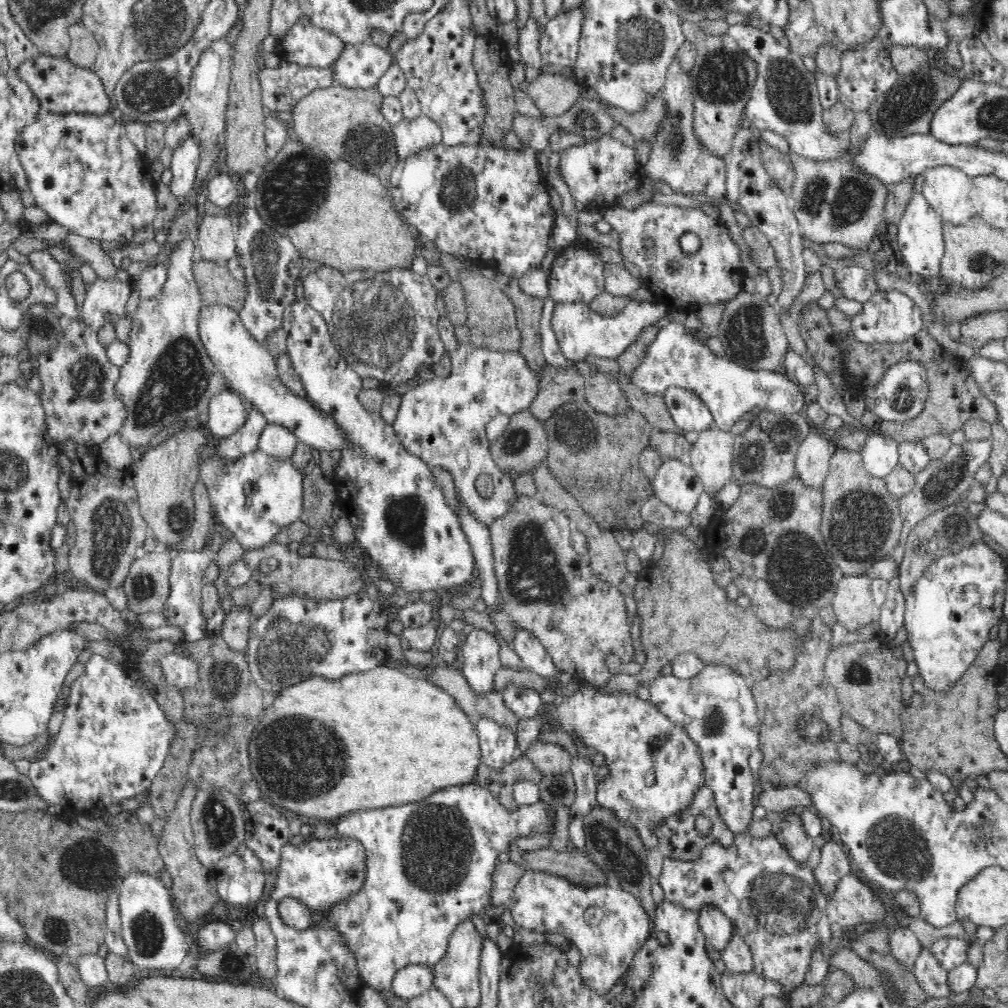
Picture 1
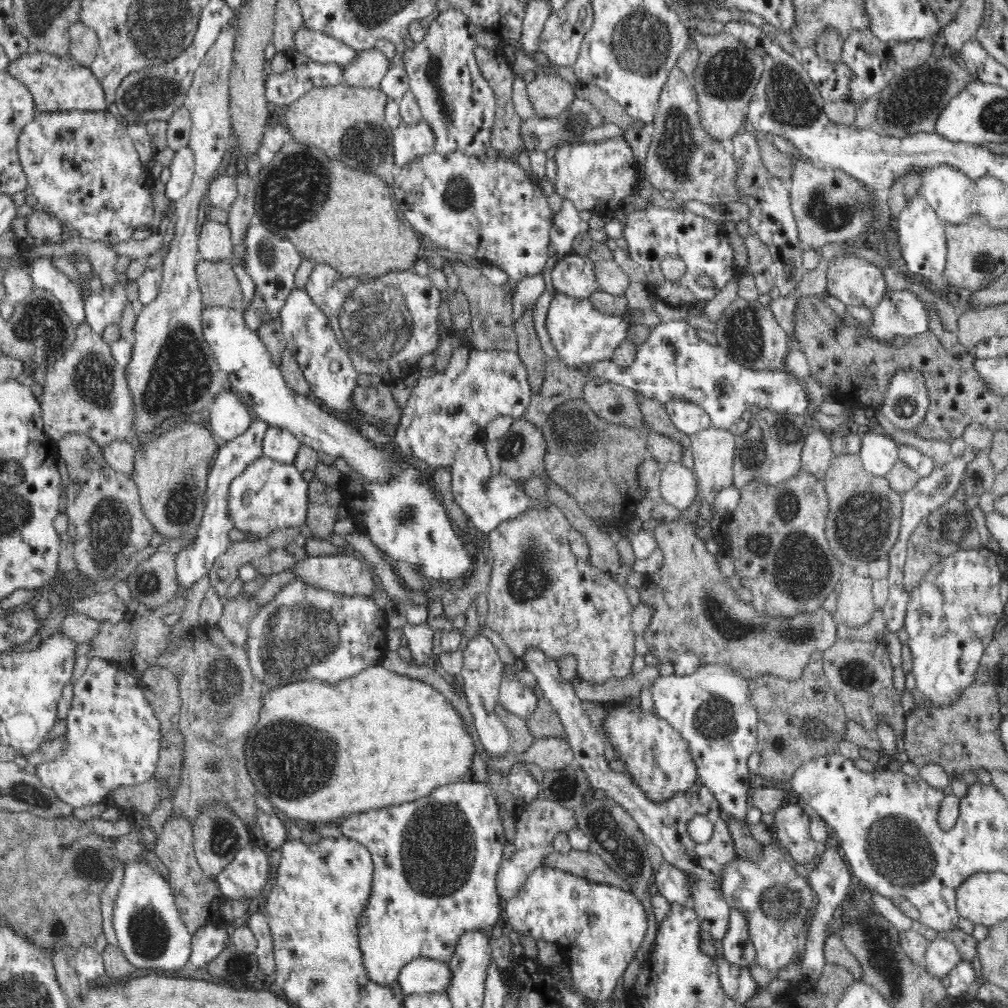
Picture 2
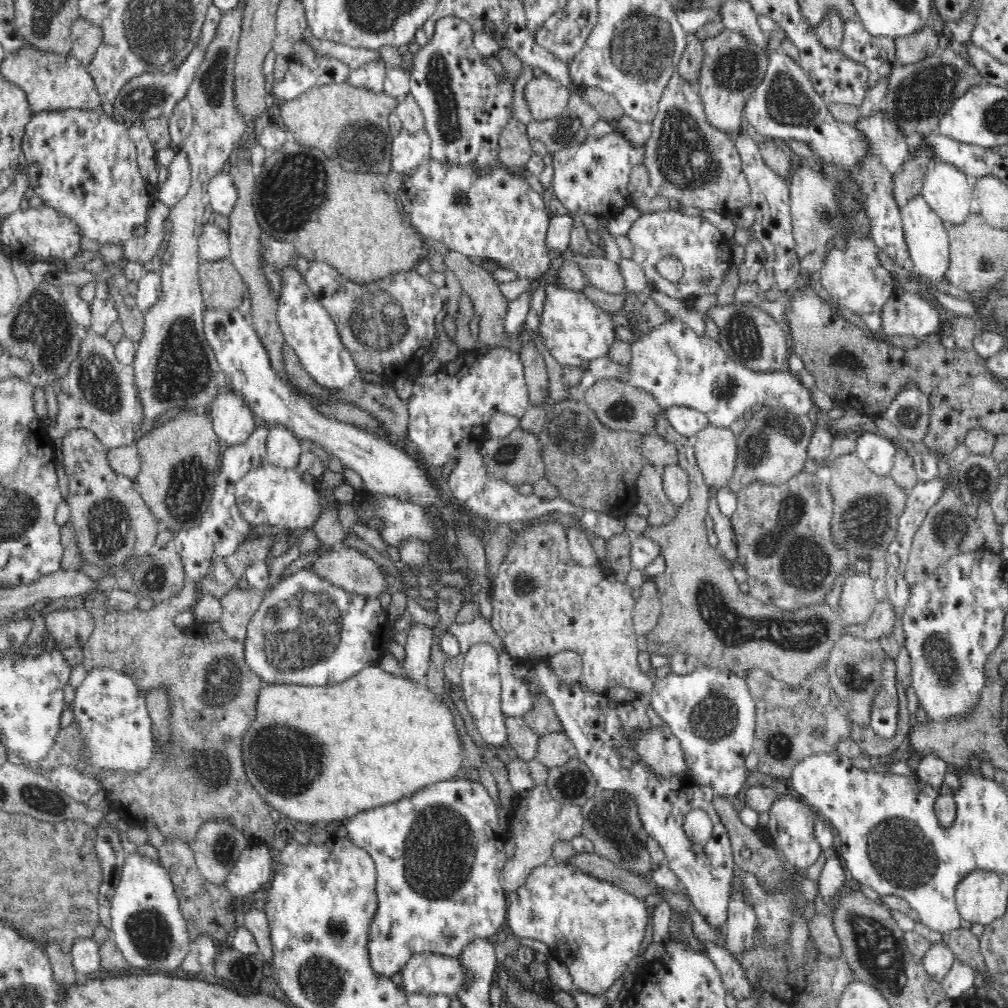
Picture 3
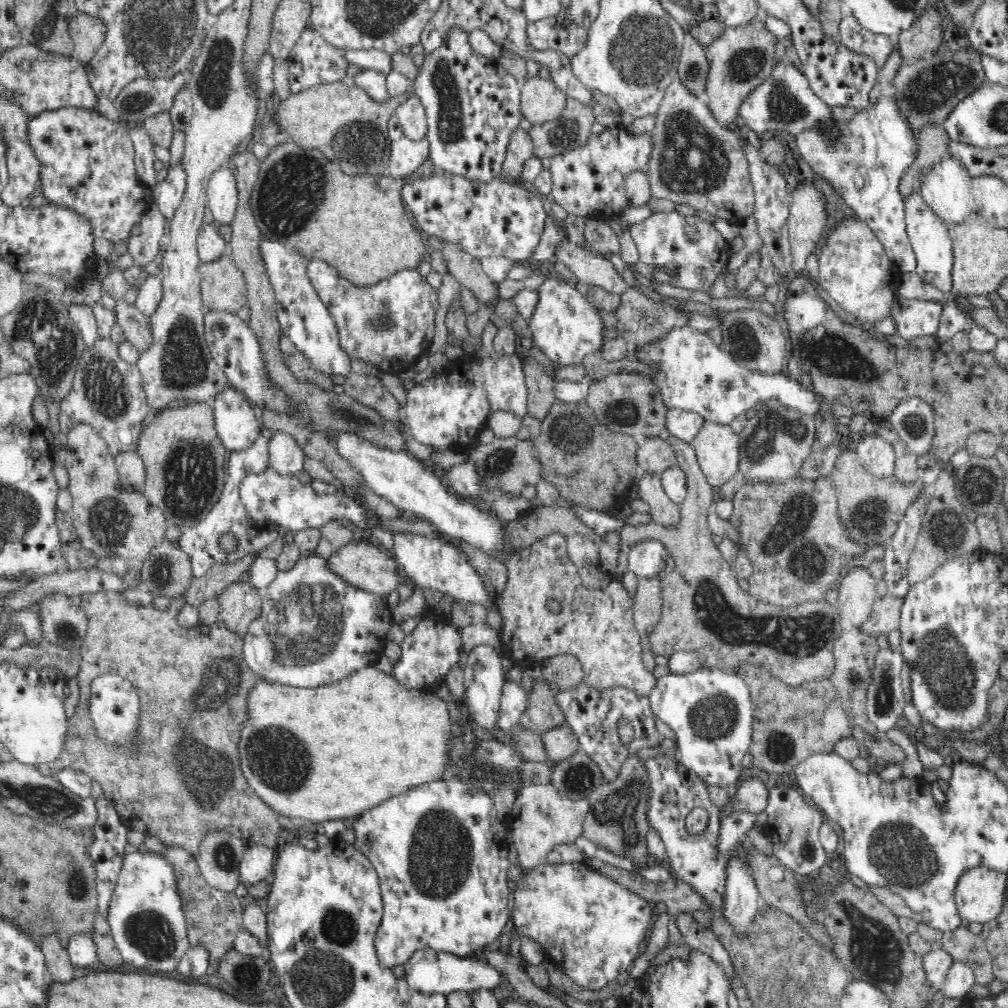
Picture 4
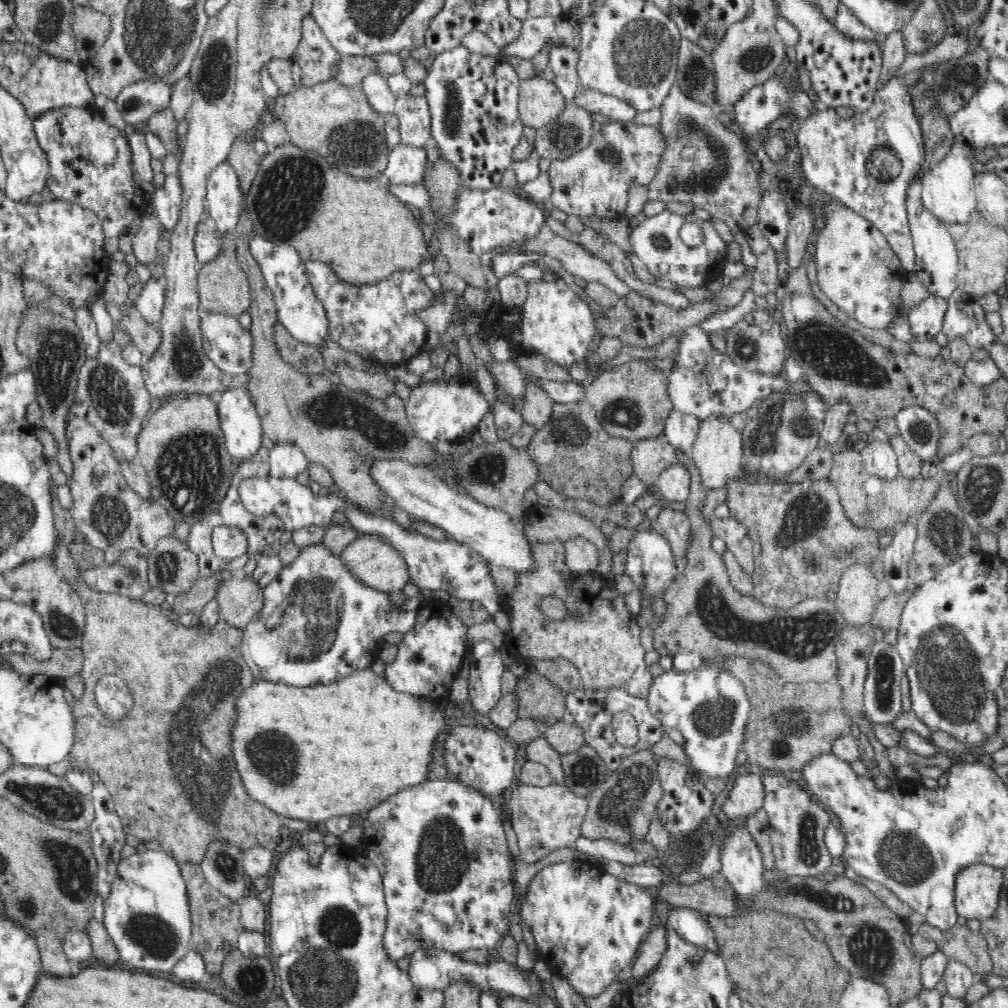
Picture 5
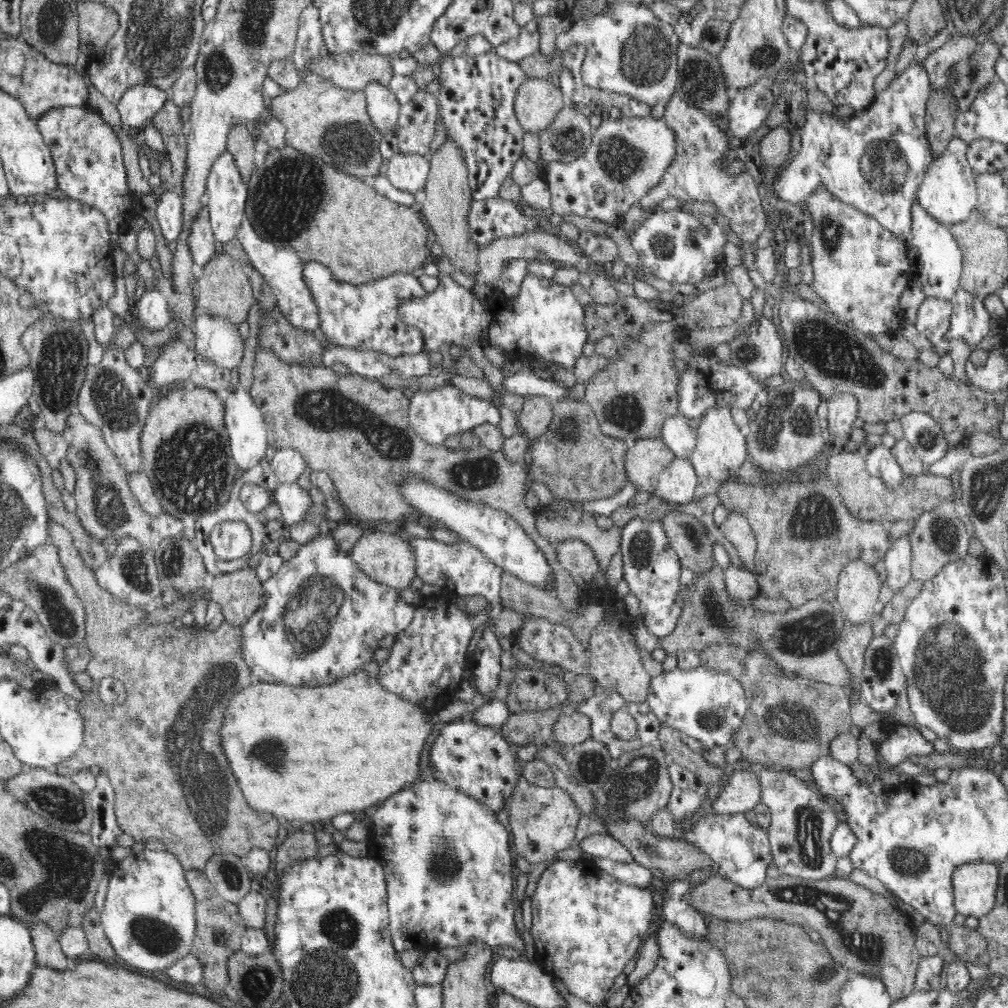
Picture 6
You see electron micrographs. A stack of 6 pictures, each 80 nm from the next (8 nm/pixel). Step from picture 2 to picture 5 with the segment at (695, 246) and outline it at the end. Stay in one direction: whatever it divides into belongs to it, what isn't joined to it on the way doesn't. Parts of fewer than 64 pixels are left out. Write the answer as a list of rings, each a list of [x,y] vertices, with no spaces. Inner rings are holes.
[[[666,209],[660,214],[648,217],[631,230],[631,244],[635,255],[648,267],[658,279],[666,279],[678,286],[692,287],[707,285],[720,276],[726,260],[726,243],[716,233],[710,222],[697,215],[683,216]],[[690,222],[702,230],[704,239],[698,246],[687,246],[680,239],[682,225]]]

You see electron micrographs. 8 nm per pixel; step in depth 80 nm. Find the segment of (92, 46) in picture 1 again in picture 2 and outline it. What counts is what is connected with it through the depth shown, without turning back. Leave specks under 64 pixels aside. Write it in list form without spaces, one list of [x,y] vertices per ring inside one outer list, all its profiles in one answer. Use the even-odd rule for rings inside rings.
[[[79,21],[70,26],[68,36],[70,37],[68,54],[80,64],[89,67],[99,49],[99,38],[95,30]]]

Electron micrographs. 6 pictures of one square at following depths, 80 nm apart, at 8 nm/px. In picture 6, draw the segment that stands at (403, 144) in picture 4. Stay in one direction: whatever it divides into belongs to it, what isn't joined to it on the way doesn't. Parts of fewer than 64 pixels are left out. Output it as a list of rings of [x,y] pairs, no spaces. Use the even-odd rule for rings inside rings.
[[[396,154],[384,170],[394,188],[422,194],[429,175],[429,160],[422,155]]]

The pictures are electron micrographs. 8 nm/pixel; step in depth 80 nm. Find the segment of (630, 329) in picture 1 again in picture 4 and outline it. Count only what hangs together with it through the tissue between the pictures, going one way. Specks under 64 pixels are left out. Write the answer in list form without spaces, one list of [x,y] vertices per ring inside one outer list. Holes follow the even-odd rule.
[[[545,280],[536,291],[538,300],[530,319],[526,320],[533,346],[540,349],[556,366],[562,367],[581,364],[586,355],[601,349],[605,342],[602,318],[598,309],[580,291],[574,291],[562,282],[558,287],[550,280]]]

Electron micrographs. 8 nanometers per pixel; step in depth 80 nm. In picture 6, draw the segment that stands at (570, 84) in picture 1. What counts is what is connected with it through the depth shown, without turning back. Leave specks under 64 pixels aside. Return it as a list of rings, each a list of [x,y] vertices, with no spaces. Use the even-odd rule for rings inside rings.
[[[543,77],[522,82],[514,102],[515,117],[525,132],[539,134],[552,124],[558,111],[566,106],[560,87]]]

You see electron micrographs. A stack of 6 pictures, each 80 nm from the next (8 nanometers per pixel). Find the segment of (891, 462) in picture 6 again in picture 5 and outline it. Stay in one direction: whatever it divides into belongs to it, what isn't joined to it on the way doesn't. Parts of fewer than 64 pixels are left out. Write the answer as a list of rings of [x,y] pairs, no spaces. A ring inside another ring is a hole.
[[[877,440],[870,446],[872,446],[872,450],[861,454],[865,469],[869,474],[879,478],[898,476],[896,455],[892,446]]]

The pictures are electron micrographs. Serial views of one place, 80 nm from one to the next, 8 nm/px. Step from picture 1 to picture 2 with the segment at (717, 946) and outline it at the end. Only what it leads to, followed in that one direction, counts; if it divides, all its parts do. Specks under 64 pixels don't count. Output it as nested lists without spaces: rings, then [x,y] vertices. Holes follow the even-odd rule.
[[[530,649],[522,658],[525,668],[535,674],[544,699],[550,701],[554,710],[558,711],[559,720],[566,730],[564,736],[574,751],[573,762],[585,770],[594,790],[604,792],[605,796],[621,804],[636,820],[648,841],[660,848],[664,860],[690,879],[690,906],[696,911],[700,929],[710,932],[716,940],[722,940],[728,930],[729,912],[732,909],[723,898],[717,877],[720,868],[734,860],[736,855],[732,836],[724,817],[720,815],[722,812],[715,794],[697,780],[684,792],[674,792],[666,800],[652,800],[630,772],[618,772],[610,767],[610,761],[604,755],[608,748],[608,735],[603,728],[606,708],[602,706],[602,701],[581,700],[574,692],[572,682],[562,679],[556,660],[546,656],[540,649]],[[694,814],[707,815],[713,825],[712,839],[706,844],[693,842],[687,834],[688,820]]]

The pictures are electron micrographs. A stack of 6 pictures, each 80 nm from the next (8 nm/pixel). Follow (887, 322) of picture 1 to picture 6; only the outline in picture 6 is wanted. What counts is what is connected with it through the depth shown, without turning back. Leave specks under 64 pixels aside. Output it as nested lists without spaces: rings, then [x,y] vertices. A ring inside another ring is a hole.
[[[925,297],[920,305],[915,327],[936,346],[945,346],[945,334],[950,328],[953,304],[951,301]]]

